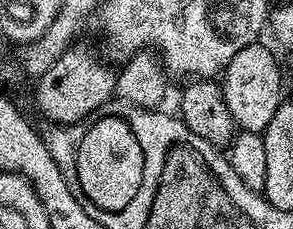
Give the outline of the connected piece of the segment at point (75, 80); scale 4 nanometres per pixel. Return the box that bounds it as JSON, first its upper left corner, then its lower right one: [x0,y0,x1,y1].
[34,45,118,126]

